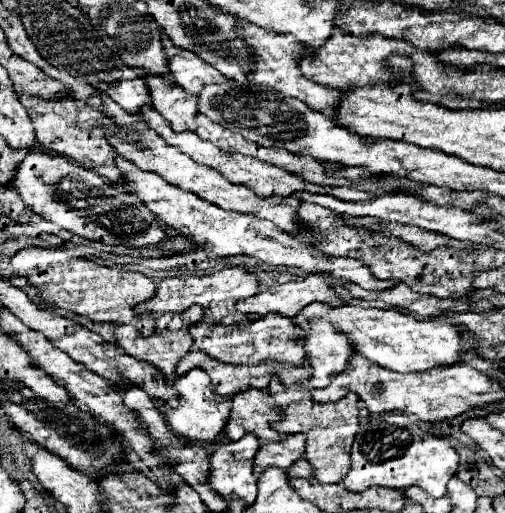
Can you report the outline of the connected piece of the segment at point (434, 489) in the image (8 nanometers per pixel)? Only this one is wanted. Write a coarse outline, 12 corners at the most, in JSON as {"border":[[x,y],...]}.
{"border":[[408,429],[400,457],[356,461],[342,485],[356,493],[376,485],[416,485],[446,493],[458,453],[448,441]]}

